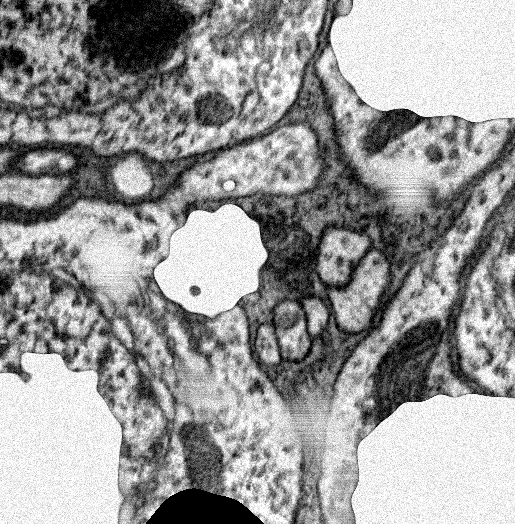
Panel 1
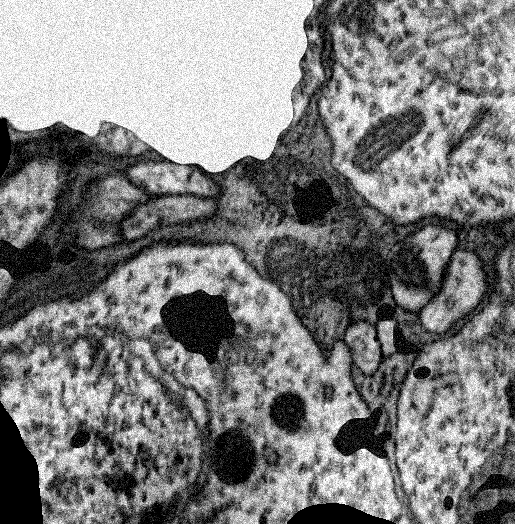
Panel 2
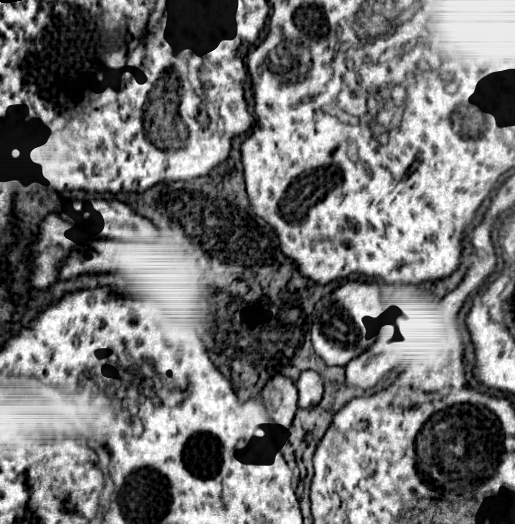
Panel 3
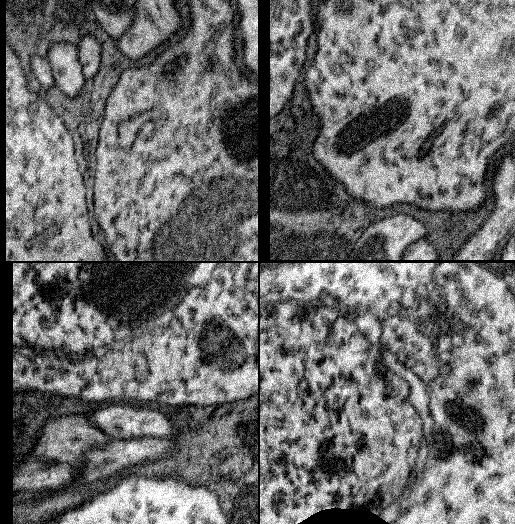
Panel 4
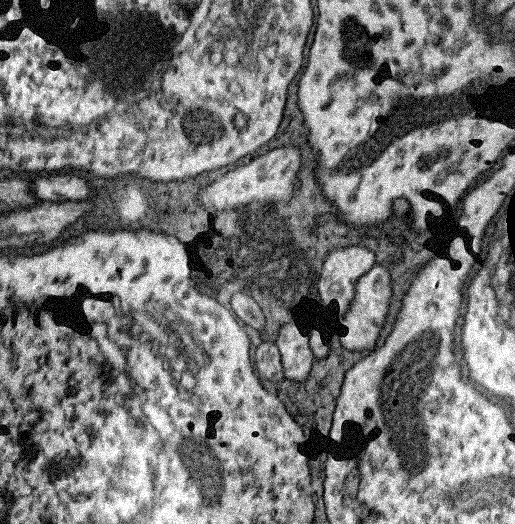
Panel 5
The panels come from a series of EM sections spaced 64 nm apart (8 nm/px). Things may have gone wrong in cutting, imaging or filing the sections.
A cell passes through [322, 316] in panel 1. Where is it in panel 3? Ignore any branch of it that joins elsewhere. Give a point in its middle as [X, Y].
[310, 386]

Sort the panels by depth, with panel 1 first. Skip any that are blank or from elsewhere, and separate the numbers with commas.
1, 5, 4, 2, 3

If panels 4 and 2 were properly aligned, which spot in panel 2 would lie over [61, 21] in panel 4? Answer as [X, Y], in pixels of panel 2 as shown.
[353, 292]

